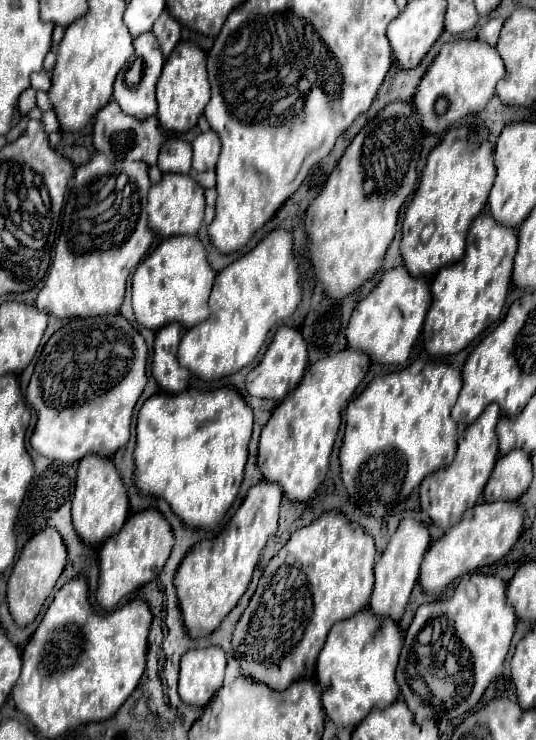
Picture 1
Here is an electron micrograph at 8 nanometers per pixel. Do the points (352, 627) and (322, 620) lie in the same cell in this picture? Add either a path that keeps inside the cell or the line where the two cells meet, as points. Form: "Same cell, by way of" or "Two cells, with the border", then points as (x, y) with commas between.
Two cells, with the border (315, 678), (316, 661), (326, 642), (329, 630), (337, 622), (346, 620), (367, 608)

